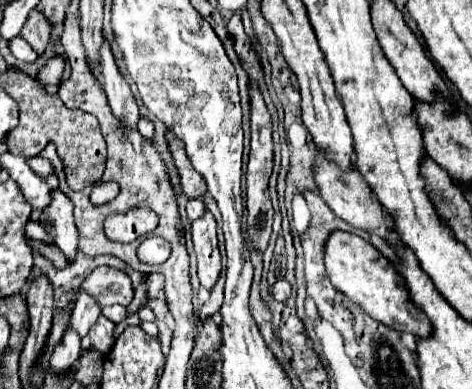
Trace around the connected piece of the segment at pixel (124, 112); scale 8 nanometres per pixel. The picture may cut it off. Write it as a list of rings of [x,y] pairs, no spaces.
[[[107,39],[101,45],[99,57],[101,57],[99,59],[99,73],[101,73],[101,81],[105,85],[113,115],[121,117],[121,121],[125,121],[125,125],[137,127],[139,107],[137,107],[135,97],[129,89],[129,83],[125,81],[125,77],[117,69],[117,63],[115,63],[115,57],[113,57],[113,51],[111,51],[111,45]]]

